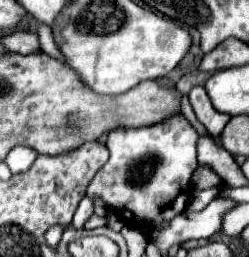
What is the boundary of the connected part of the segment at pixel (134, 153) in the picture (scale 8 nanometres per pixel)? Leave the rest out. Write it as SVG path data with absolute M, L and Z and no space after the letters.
M173 114L159 124L141 126L141 128L113 128L107 134L107 148L111 156L107 164L91 180L87 188L87 196L101 196L127 224L137 224L137 226L153 226L153 224L159 226L161 220L177 216L177 214L169 214L167 210L177 206L179 212L185 210L191 196L189 190L191 174L197 168L197 130L191 126L191 122L185 116Z

